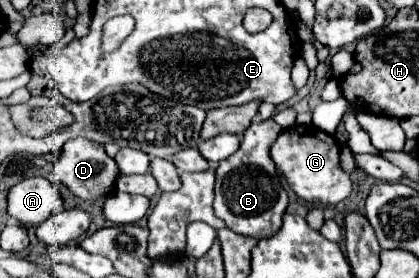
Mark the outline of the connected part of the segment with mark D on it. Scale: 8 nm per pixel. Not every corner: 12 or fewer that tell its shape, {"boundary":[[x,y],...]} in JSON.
{"boundary":[[64,144],[52,170],[82,200],[114,188],[118,166],[102,144]]}

